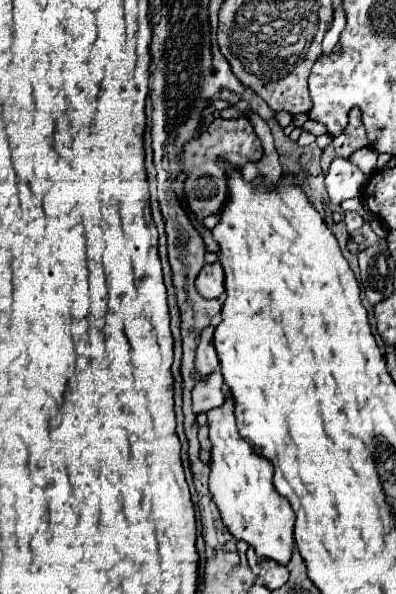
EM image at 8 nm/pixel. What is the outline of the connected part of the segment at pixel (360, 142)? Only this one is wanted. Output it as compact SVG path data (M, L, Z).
M354 107L350 109L350 121L348 121L346 129L342 135L334 137L332 143L322 151L322 159L320 159L320 165L322 165L322 171L326 173L330 163L338 157L342 159L348 159L356 149L360 147L366 147L368 145L368 139L366 139L366 129L362 125L362 115L360 115L360 109Z

